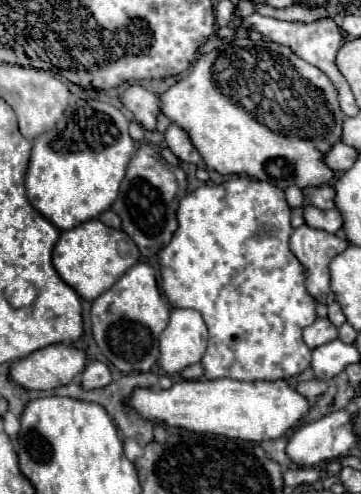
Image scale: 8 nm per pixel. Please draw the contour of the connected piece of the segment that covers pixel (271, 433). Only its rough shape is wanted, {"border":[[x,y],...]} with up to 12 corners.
{"border":[[286,380],[136,388],[146,420],[248,442],[308,416]]}

